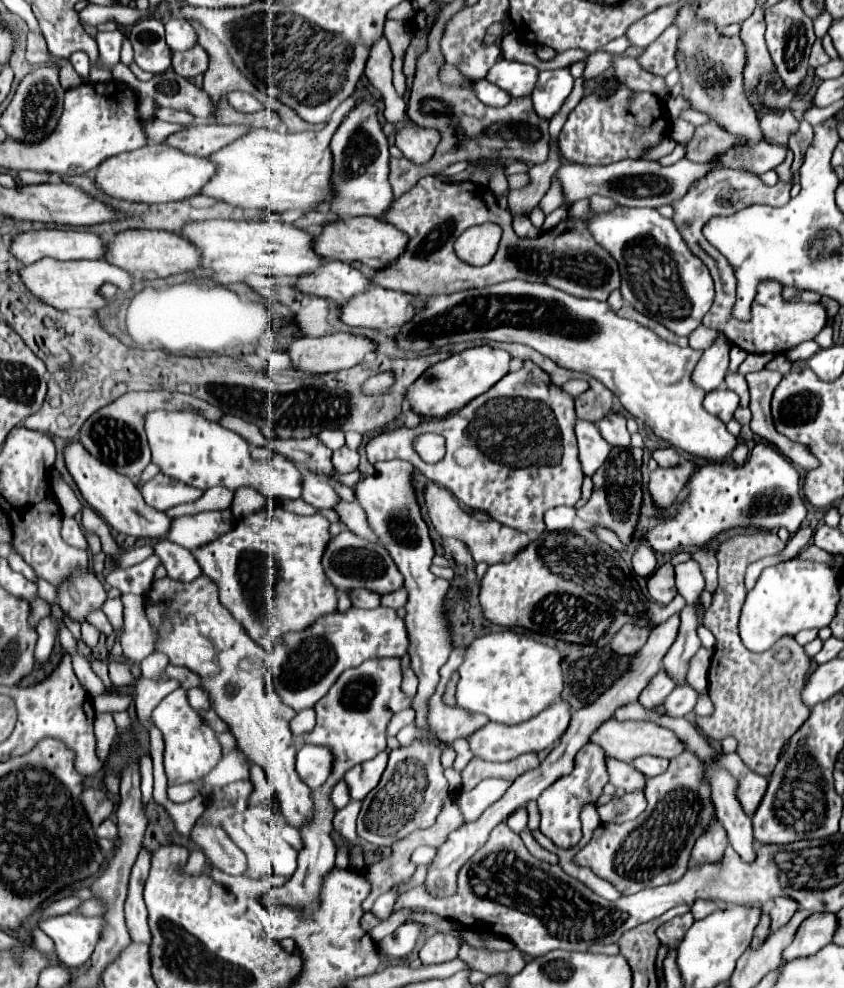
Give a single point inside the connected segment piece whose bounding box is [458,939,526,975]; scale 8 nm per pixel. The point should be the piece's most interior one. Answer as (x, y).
(511, 962)

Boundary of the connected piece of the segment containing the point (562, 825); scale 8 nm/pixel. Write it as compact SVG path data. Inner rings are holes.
M594 743L584 745L576 755L574 771L566 777L560 777L556 783L552 783L548 789L544 789L542 795L538 797L538 809L542 815L540 831L546 837L550 837L558 847L568 849L568 847L578 845L578 841L582 839L580 809L584 809L584 805L596 805L598 797L602 795L602 787L608 783L604 759L606 759L606 753L602 753L602 747L598 747Z

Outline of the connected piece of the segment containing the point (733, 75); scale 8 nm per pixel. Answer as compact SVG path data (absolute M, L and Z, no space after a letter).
M684 5L676 17L676 25L682 29L678 43L678 71L682 81L682 95L692 103L694 109L706 111L726 131L748 137L750 143L760 139L758 117L750 105L750 99L742 93L742 71L744 71L744 45L740 37L722 37L714 25L702 25L694 21L694 7Z

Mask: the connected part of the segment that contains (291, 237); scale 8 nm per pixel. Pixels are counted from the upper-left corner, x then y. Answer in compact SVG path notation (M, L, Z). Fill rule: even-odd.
M198 221L188 223L180 235L202 249L202 267L212 269L212 279L220 285L244 281L248 275L298 277L328 263L314 251L312 233L278 221Z

